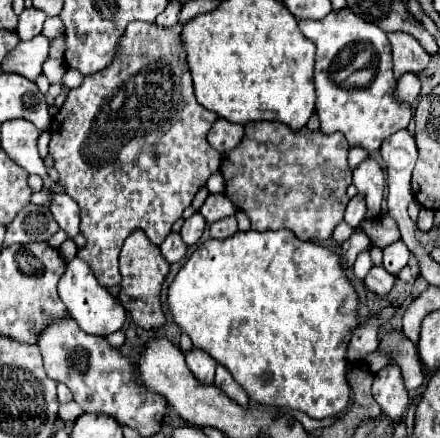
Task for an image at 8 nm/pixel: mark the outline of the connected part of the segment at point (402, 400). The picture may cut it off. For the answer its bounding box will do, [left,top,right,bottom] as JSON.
[372,366,410,422]

